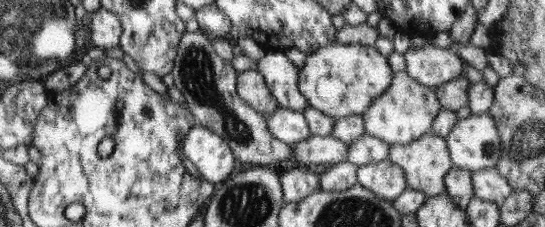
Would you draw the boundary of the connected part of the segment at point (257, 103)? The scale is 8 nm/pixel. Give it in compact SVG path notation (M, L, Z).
M257 69L237 73L236 92L265 120L279 108L277 99L270 92L266 81Z

